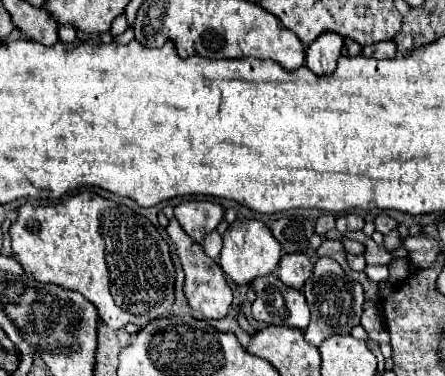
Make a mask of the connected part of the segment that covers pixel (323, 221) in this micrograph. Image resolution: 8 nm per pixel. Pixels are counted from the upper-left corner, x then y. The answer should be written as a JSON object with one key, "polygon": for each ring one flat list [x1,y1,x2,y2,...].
{"polygon":[[323,213,319,219,317,219,317,223,315,223,315,231,319,233,319,235,325,235,329,229,333,229,335,227,335,217,331,215,331,213]]}

